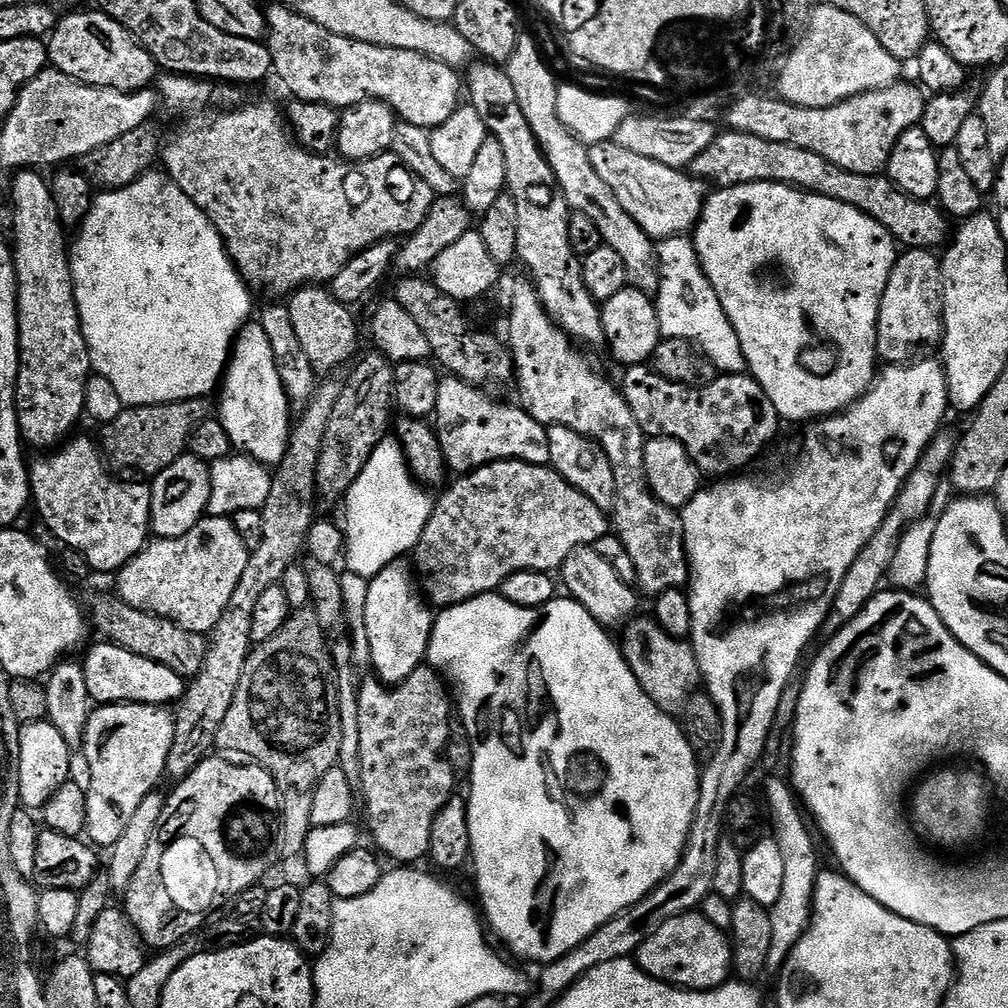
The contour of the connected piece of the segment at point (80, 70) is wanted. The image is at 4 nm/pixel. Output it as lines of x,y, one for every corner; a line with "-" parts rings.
99,10
61,15
46,43
51,67
62,74
70,74
70,78
83,84
137,92
149,87
158,76
154,58
140,41
135,40
121,24
114,22
114,18

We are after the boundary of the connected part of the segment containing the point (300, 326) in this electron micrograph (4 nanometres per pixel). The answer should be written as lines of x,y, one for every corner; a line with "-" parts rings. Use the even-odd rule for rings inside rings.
327,287
297,288
287,297
286,303
290,310
290,318
294,321
294,331
298,334
298,343
306,353
306,358
310,358
310,366
314,366
316,373
335,373
332,372
335,368
342,367
344,363
347,365
357,355
356,320
352,317
353,309
335,300

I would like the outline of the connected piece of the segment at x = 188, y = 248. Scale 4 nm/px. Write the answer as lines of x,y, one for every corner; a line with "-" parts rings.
149,170
139,176
130,186
104,190
93,199
90,210
86,214
83,224
79,225
76,244
71,245
70,259
72,262
72,285
74,298
80,315
82,334
86,338
88,347
88,361
92,364
95,375
106,378
106,382
114,385
118,398
129,408
154,406
155,404
182,403
186,399
208,398
217,391
222,377
226,371
228,358
232,354
232,346
236,336
245,324
249,323
252,312
253,293
243,278
240,277
228,251
224,240
214,230
210,218
198,210
198,206
178,187
163,171

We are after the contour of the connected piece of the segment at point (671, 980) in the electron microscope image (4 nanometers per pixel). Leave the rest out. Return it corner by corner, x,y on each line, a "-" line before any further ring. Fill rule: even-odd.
699,910
660,921
644,937
634,959
640,969
654,979
663,984
673,984
675,988
691,988
693,992
705,992
727,984
734,972
729,933
714,926
714,922
710,922

